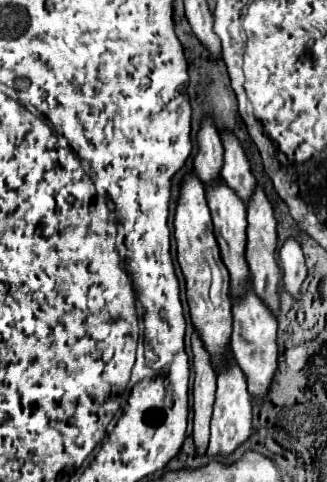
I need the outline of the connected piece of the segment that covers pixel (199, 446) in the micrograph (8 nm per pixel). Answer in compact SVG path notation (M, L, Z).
M198 334L192 336L192 352L194 352L194 444L196 456L202 456L208 448L210 438L210 416L216 392L216 374L212 364L208 362L208 352L200 342Z

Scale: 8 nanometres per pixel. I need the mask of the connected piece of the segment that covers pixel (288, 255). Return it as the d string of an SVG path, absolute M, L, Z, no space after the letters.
M286 240L280 248L280 264L284 270L284 290L294 298L300 300L300 286L306 278L306 264L302 248L296 240Z

